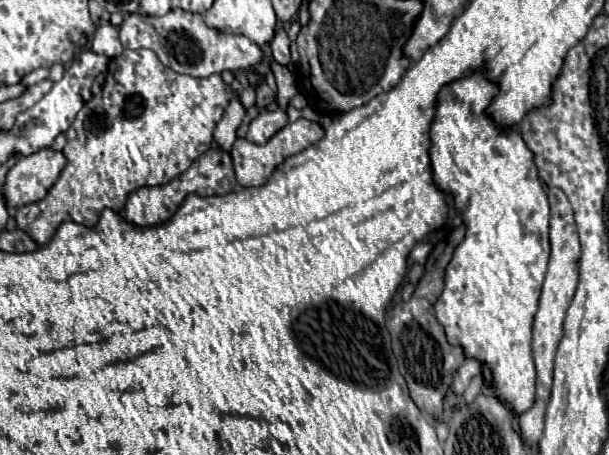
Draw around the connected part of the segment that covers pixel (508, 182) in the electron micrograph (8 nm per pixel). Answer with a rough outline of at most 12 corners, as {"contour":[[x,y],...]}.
{"contour":[[480,72],[439,92],[430,162],[466,238],[436,302],[482,392],[534,402],[548,190]]}

